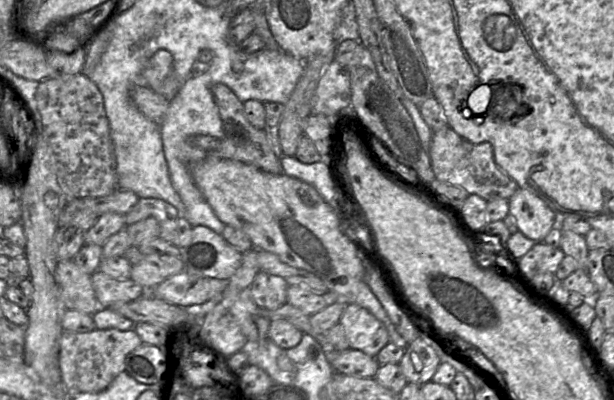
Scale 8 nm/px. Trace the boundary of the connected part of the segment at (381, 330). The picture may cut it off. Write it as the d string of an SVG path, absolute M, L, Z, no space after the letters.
M347 304L339 323L342 325L349 347L376 357L386 346L389 335L384 324L372 313L357 304Z

